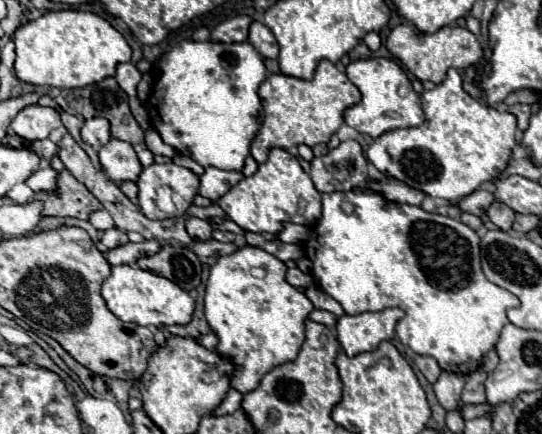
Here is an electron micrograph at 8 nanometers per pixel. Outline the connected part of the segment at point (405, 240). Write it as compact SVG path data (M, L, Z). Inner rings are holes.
M336 191L332 195L322 195L322 219L318 221L318 225L312 231L310 239L304 243L304 253L312 261L312 277L314 277L314 281L330 297L334 297L344 307L344 311L348 315L358 315L358 313L364 313L364 311L382 311L386 307L400 307L406 315L396 325L398 339L404 345L408 345L414 353L434 357L438 361L440 369L450 371L450 373L458 373L458 375L468 375L468 373L472 373L472 371L476 371L480 367L482 357L490 349L494 349L496 339L498 339L502 327L508 323L506 309L512 307L512 305L520 305L520 301L516 299L516 295L512 295L510 291L494 285L482 273L482 267L480 267L480 239L478 239L478 235L476 235L474 229L470 229L468 225L464 225L460 219L452 219L452 217L438 215L438 213L428 213L422 207L394 205L394 203L390 203L386 207L386 201L382 197L378 197L378 195L374 195L374 193L364 193L364 191Z

